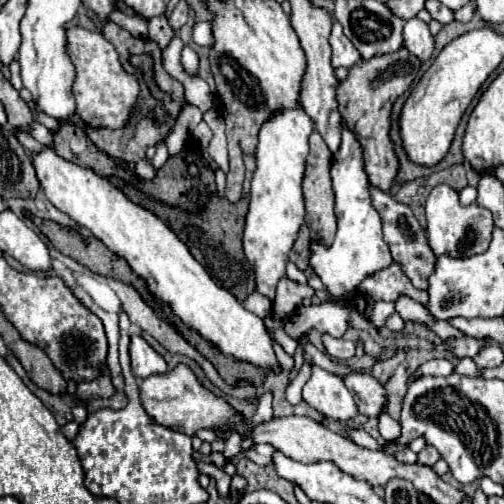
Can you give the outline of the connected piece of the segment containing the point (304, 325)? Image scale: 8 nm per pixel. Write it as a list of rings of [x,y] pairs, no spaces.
[[[323,302],[319,306],[309,306],[309,308],[299,308],[295,316],[291,316],[285,322],[285,332],[299,340],[301,334],[309,332],[315,328],[319,334],[329,334],[333,338],[341,338],[347,330],[347,318],[349,318],[349,308],[341,308],[331,302]]]

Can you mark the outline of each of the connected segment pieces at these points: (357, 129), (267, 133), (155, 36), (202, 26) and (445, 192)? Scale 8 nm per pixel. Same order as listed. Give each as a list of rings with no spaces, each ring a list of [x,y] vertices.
[[[403,46],[393,54],[377,56],[371,60],[359,60],[349,70],[347,80],[339,82],[339,88],[337,88],[339,112],[343,116],[343,122],[357,134],[357,138],[363,146],[365,172],[369,176],[369,182],[383,192],[389,192],[389,188],[393,186],[393,180],[399,172],[399,160],[393,152],[393,142],[389,136],[391,108],[393,108],[393,102],[413,84],[417,72],[419,72],[419,66],[421,66],[419,62],[421,60],[417,60],[417,56],[413,56]]]
[[[281,110],[271,116],[259,130],[257,168],[251,180],[251,202],[243,234],[243,250],[255,276],[255,290],[269,300],[275,300],[277,282],[285,276],[289,252],[297,240],[297,232],[305,218],[305,204],[301,180],[305,174],[305,160],[309,154],[309,136],[313,122],[305,110]]]
[[[165,14],[155,16],[155,18],[149,22],[149,38],[155,40],[161,48],[165,48],[173,36],[175,36],[175,32],[173,32],[171,26],[167,24]]]
[[[197,22],[193,28],[193,38],[201,46],[211,46],[213,44],[213,28],[211,22]]]
[[[435,186],[431,190],[427,198],[427,240],[435,256],[447,254],[451,258],[467,258],[467,256],[481,254],[489,248],[493,228],[495,226],[489,210],[477,204],[461,206],[459,194],[449,186]]]

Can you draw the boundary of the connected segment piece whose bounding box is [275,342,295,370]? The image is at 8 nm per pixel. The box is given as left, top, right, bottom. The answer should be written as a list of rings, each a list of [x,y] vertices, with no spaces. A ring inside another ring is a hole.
[[[275,342],[275,354],[277,354],[277,360],[279,360],[279,364],[281,364],[283,370],[293,370],[293,366],[295,366],[293,358],[277,342]]]

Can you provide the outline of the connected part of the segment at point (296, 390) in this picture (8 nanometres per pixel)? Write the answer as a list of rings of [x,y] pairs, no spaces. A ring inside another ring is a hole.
[[[304,362],[300,372],[293,379],[287,390],[285,392],[285,396],[288,402],[293,405],[298,404],[302,400],[302,389],[305,383],[308,381],[311,375],[311,365],[307,362]]]

